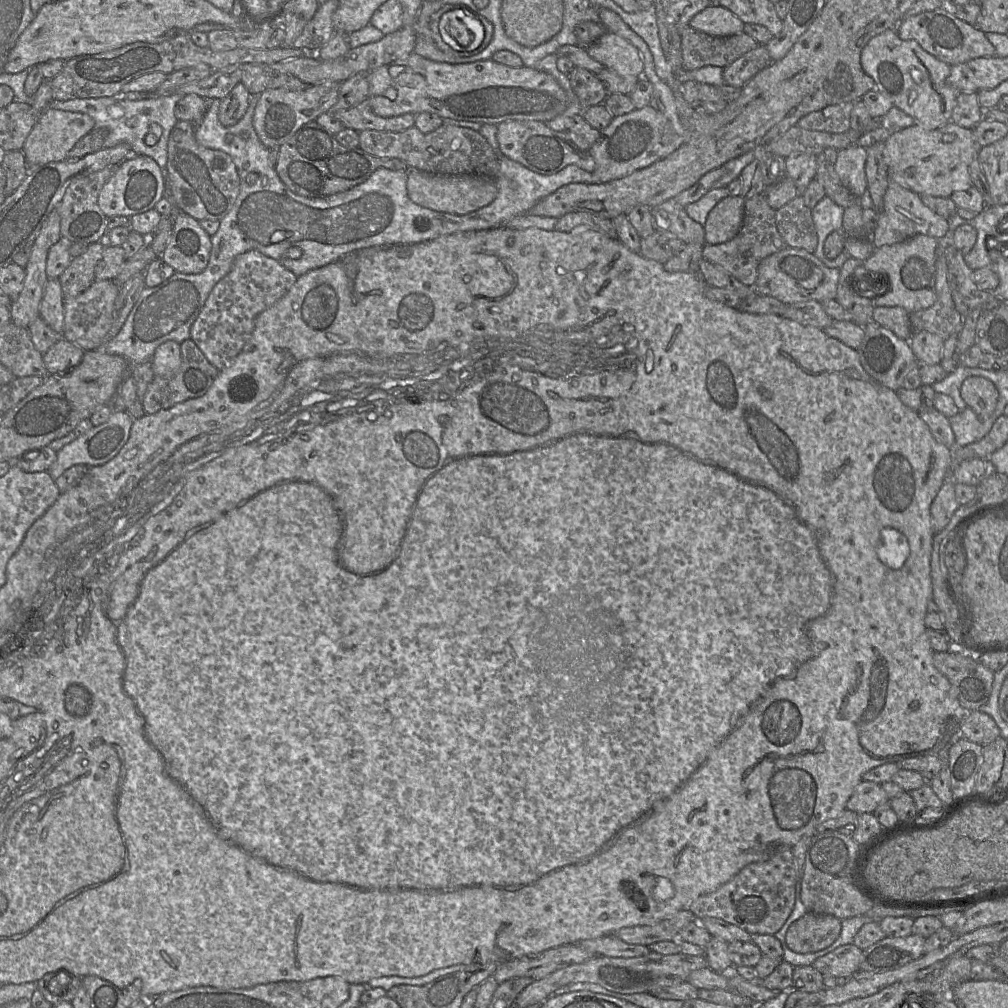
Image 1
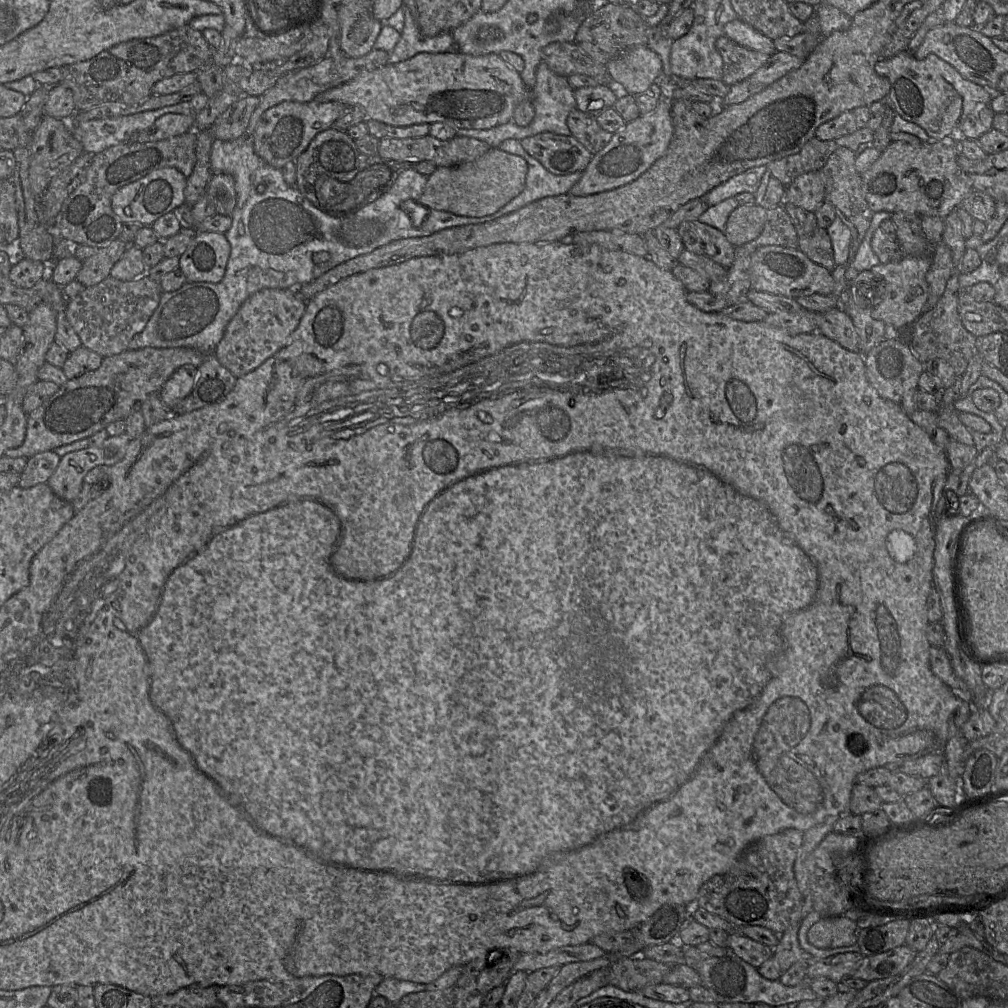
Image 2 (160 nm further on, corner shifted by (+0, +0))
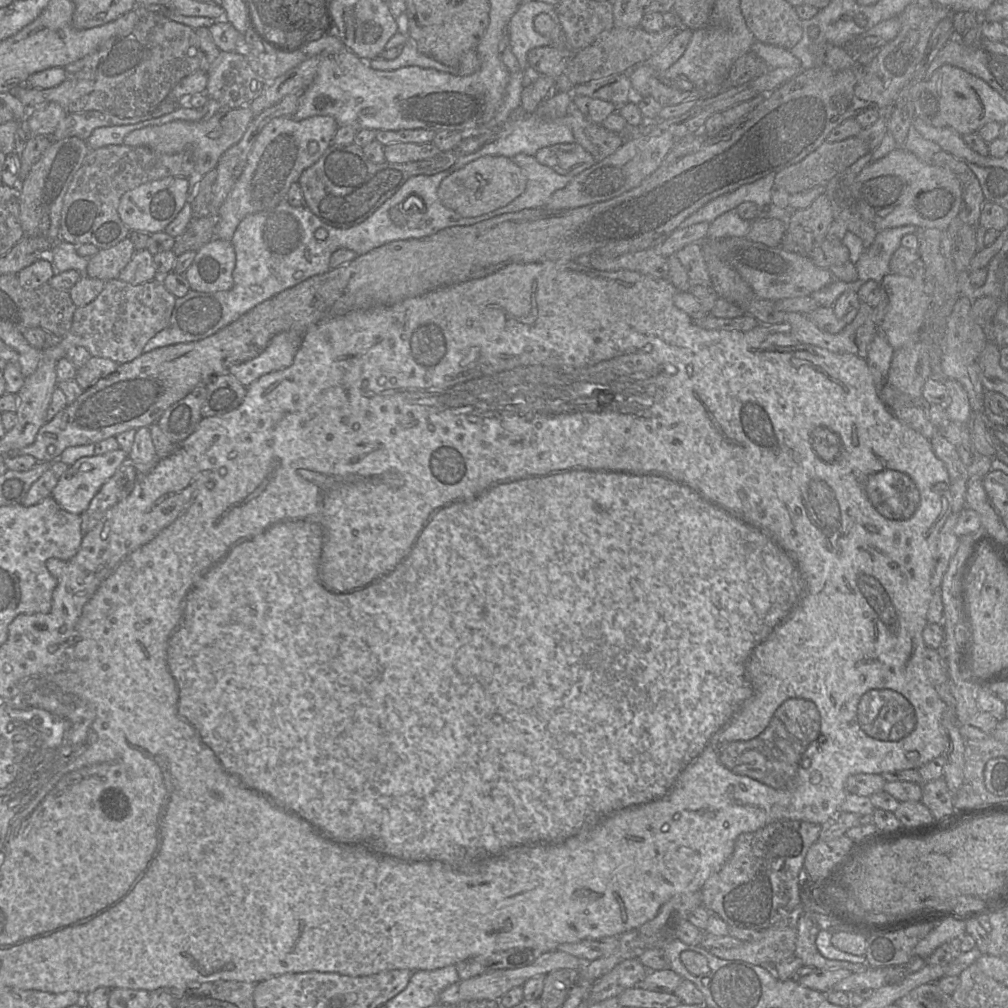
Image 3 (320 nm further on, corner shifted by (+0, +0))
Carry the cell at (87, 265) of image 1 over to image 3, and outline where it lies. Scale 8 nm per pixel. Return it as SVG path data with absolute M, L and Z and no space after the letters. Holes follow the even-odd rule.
M129 238L111 248L100 249L96 255L88 259L87 276L104 281L118 279L135 251L136 248Z

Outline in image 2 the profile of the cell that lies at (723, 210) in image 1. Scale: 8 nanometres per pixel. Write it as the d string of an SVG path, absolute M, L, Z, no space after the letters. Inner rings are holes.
M756 204L738 205L729 215L723 233L734 247L740 247L762 233L766 216L767 209Z

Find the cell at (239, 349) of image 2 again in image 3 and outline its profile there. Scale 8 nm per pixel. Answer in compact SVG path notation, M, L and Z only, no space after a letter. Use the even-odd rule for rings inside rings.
M296 331L281 332L271 339L257 357L232 365L228 373L247 387L264 374L285 369L292 365L302 336Z

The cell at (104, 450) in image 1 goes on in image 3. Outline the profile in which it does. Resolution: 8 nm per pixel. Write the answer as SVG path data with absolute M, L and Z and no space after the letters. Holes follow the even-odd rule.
M119 448L102 455L78 459L63 472L52 491L52 497L66 511L81 515L127 455Z

